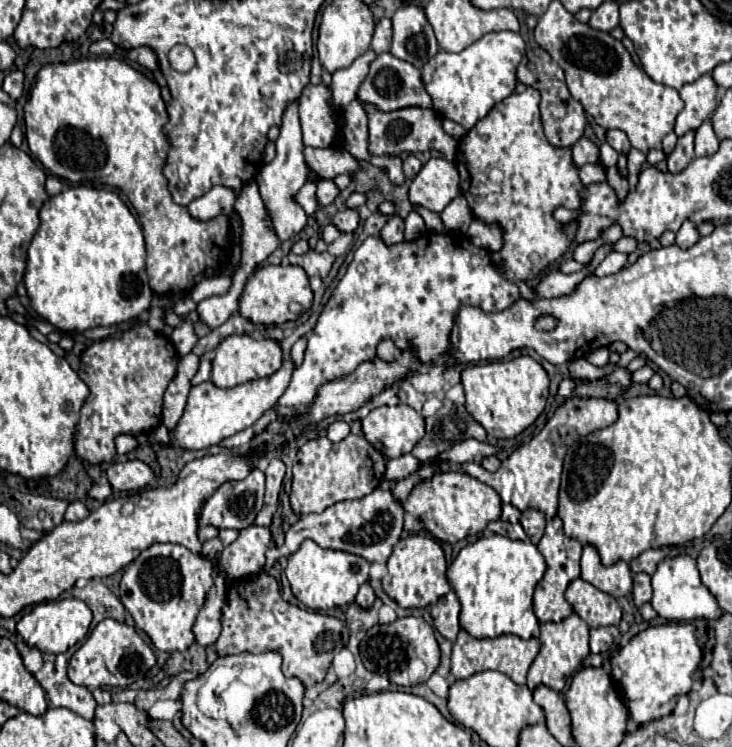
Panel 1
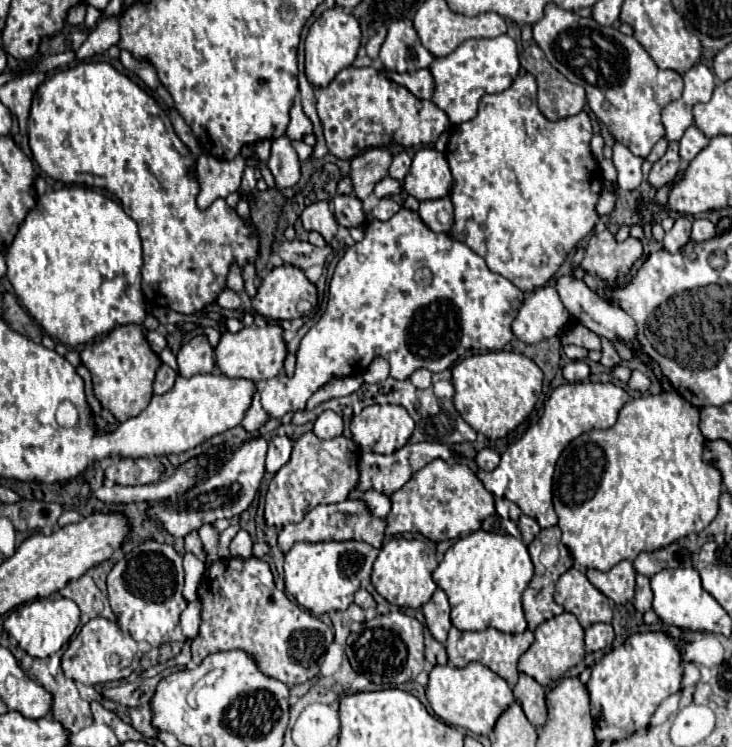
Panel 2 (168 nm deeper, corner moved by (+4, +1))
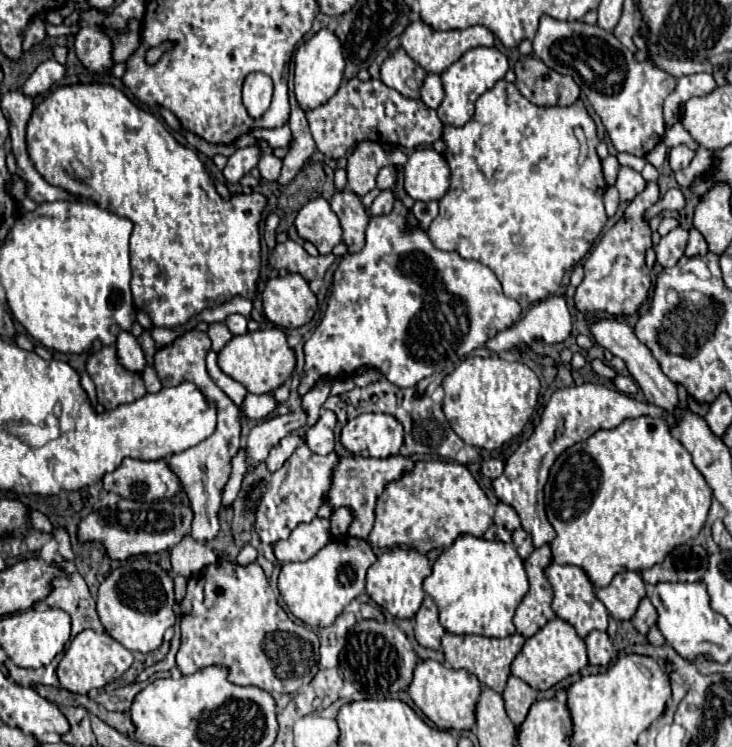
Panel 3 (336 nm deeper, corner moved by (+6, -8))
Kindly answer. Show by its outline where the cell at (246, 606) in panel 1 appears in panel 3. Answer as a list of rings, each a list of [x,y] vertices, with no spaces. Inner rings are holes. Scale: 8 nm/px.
[[[219,561],[215,565],[209,565],[205,569],[201,569],[197,575],[193,575],[189,579],[189,585],[187,585],[187,595],[181,603],[181,649],[177,653],[177,667],[183,675],[191,675],[195,673],[197,669],[203,669],[207,665],[223,665],[229,669],[229,679],[231,683],[237,683],[237,685],[255,685],[255,687],[261,687],[269,693],[295,693],[299,691],[303,685],[309,685],[313,681],[313,677],[317,675],[319,671],[319,637],[315,631],[309,631],[307,627],[303,625],[297,625],[295,621],[289,619],[289,615],[281,609],[273,589],[269,587],[269,581],[261,569],[261,565],[257,563],[251,563],[247,567],[243,565],[237,565],[237,563],[231,563],[231,561]]]

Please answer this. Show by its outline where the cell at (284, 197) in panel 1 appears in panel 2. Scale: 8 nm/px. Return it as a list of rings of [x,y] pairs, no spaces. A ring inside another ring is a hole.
[[[287,136],[273,140],[267,166],[275,178],[277,188],[281,188],[281,190],[287,186],[295,186],[301,178],[301,162],[299,162],[297,152],[291,146],[291,140]]]

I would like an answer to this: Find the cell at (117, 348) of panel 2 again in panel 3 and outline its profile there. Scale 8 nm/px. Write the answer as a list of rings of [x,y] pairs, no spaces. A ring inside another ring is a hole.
[[[117,345],[103,347],[87,359],[87,373],[97,387],[99,403],[111,411],[147,395],[141,373],[125,369],[117,359]]]

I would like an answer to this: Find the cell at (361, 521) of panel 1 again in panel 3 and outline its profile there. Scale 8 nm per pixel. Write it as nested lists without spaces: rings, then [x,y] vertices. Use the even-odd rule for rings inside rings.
[[[315,517],[309,523],[301,523],[295,527],[289,539],[275,543],[275,557],[285,561],[307,561],[311,559],[319,549],[323,549],[327,543],[331,543],[331,523],[329,519]]]

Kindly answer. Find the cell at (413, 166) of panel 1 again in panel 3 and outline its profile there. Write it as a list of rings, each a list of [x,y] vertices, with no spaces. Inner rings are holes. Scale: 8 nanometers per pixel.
[[[383,167],[383,171],[379,171],[377,175],[377,187],[383,189],[393,189],[397,181],[397,169],[395,167]]]

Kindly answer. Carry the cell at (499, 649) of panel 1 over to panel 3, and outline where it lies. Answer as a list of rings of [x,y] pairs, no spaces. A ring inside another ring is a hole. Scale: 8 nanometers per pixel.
[[[445,633],[443,637],[443,653],[447,663],[453,669],[467,669],[475,673],[483,685],[487,685],[497,693],[503,693],[507,679],[511,675],[509,667],[513,659],[519,655],[523,645],[525,645],[525,637],[519,633],[509,635],[505,639],[491,639],[491,637],[479,637],[479,635],[453,635],[453,633]]]

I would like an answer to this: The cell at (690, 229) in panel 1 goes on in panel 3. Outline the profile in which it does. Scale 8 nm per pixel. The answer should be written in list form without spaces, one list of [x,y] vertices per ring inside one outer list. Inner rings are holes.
[[[677,227],[669,235],[661,237],[661,243],[655,247],[657,261],[663,267],[673,267],[683,257],[685,247],[687,247],[687,239],[689,239],[689,231],[685,231],[683,227]]]

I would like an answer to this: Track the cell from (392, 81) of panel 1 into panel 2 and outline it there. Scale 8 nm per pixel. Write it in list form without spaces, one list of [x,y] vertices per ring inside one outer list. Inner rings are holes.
[[[423,68],[423,70],[417,70],[417,72],[411,72],[411,74],[397,74],[397,72],[387,72],[385,74],[395,80],[397,84],[405,86],[411,94],[415,94],[417,98],[423,98],[423,100],[431,100],[433,96],[433,76],[429,74],[429,68]]]

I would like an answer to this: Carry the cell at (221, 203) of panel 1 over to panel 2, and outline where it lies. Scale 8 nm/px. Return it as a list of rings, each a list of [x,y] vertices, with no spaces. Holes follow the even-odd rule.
[[[201,154],[197,158],[197,178],[201,182],[201,192],[197,196],[199,208],[207,208],[213,200],[237,192],[241,186],[245,166],[247,164],[243,156],[225,162],[209,158],[209,154]]]

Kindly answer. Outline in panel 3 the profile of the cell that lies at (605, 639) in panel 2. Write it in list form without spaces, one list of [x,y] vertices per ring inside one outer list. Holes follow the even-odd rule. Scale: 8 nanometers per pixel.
[[[591,631],[585,637],[585,643],[587,643],[587,655],[589,655],[589,663],[591,665],[607,667],[611,663],[613,643],[611,643],[611,639],[609,639],[607,633],[603,633],[603,631]]]

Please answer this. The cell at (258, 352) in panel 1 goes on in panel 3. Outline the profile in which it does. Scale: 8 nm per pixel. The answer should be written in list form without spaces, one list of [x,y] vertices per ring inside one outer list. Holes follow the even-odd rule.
[[[271,327],[233,337],[219,351],[217,363],[225,375],[241,383],[249,393],[271,393],[291,377],[295,369],[295,353],[287,345],[285,333],[279,327]]]

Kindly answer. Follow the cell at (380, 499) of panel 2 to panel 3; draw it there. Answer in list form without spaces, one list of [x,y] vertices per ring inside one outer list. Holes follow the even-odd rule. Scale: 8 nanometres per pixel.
[[[339,507],[339,509],[335,509],[333,515],[331,515],[333,535],[335,535],[335,537],[345,535],[347,529],[349,529],[349,525],[353,523],[353,519],[355,519],[355,515],[353,515],[353,511],[351,511],[349,507]]]

